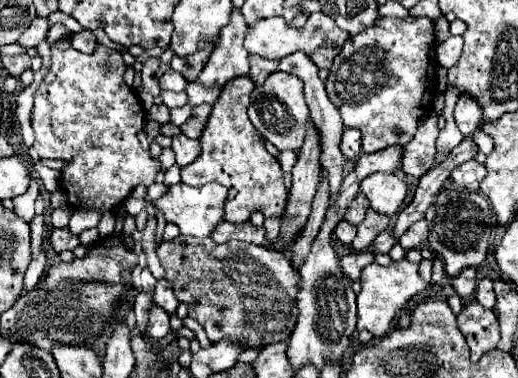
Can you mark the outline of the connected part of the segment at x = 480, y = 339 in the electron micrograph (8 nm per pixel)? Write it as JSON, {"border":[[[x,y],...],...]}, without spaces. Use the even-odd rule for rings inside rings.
{"border":[[[469,302],[463,306],[457,316],[457,326],[469,344],[473,362],[493,350],[499,342],[499,320],[493,310],[483,308],[479,302]]]}

